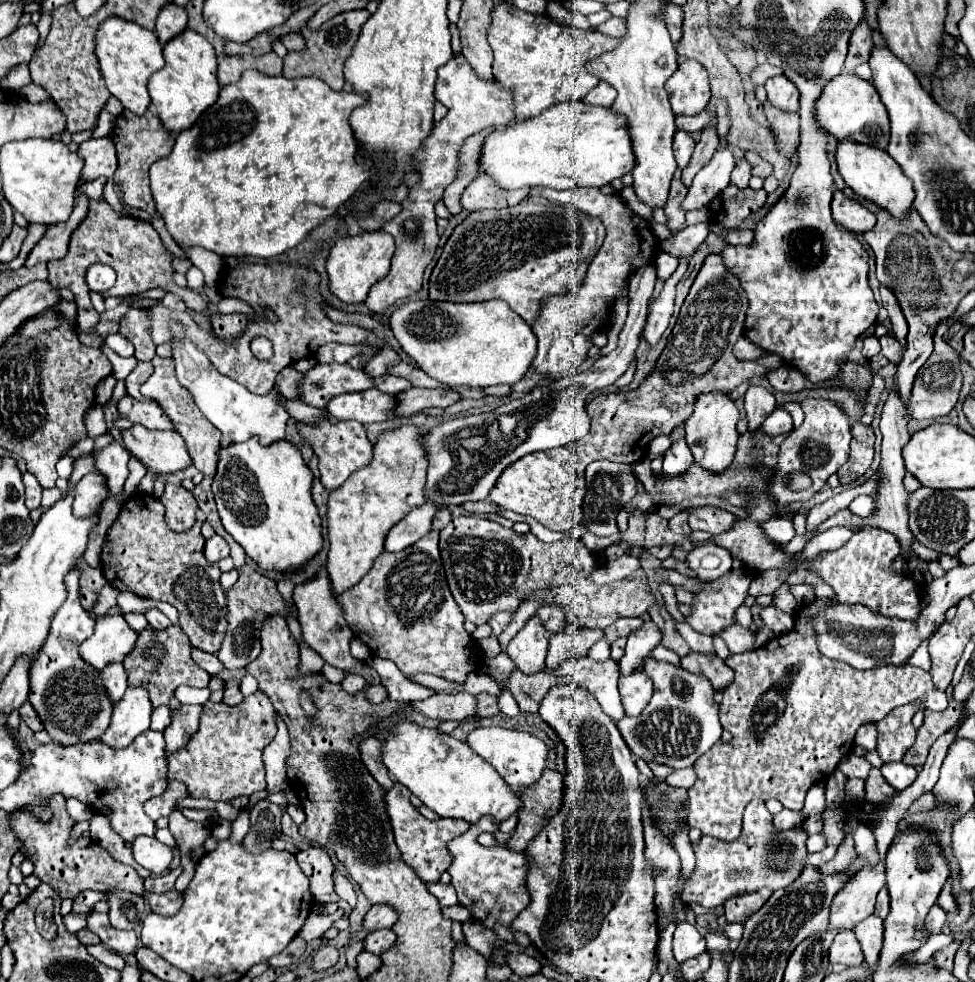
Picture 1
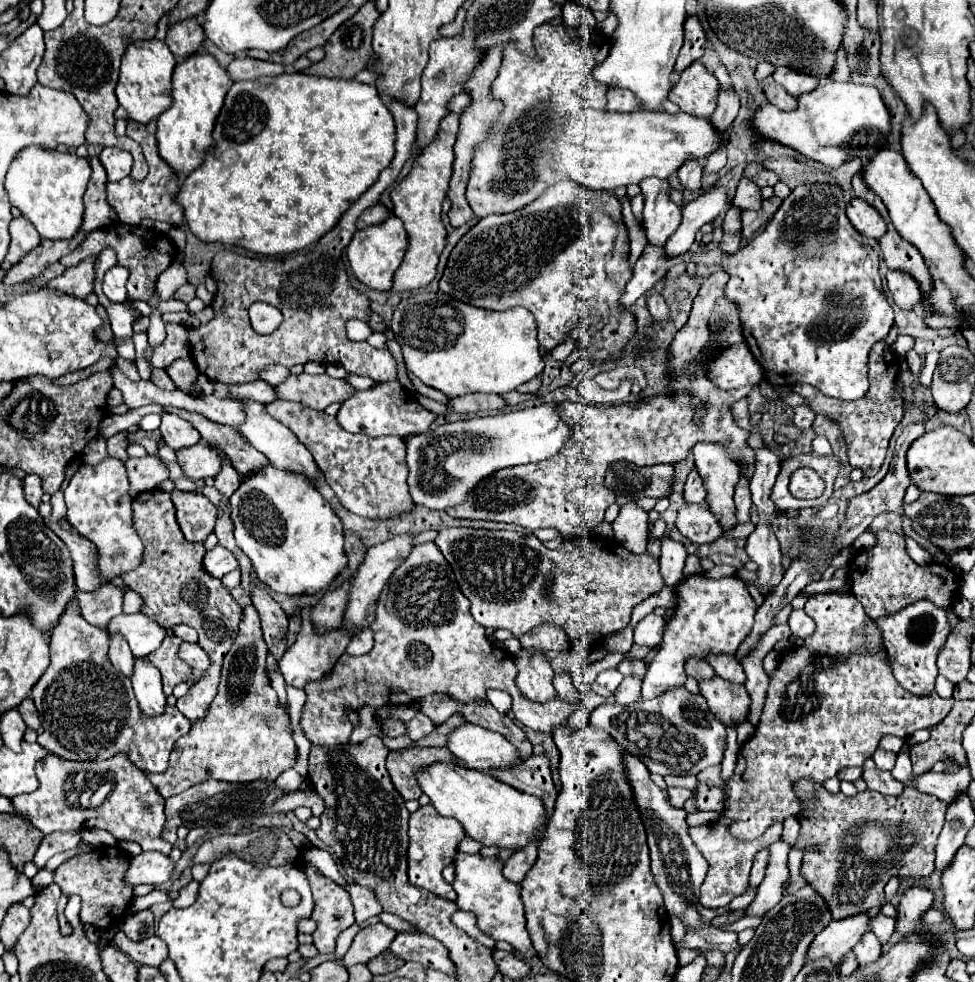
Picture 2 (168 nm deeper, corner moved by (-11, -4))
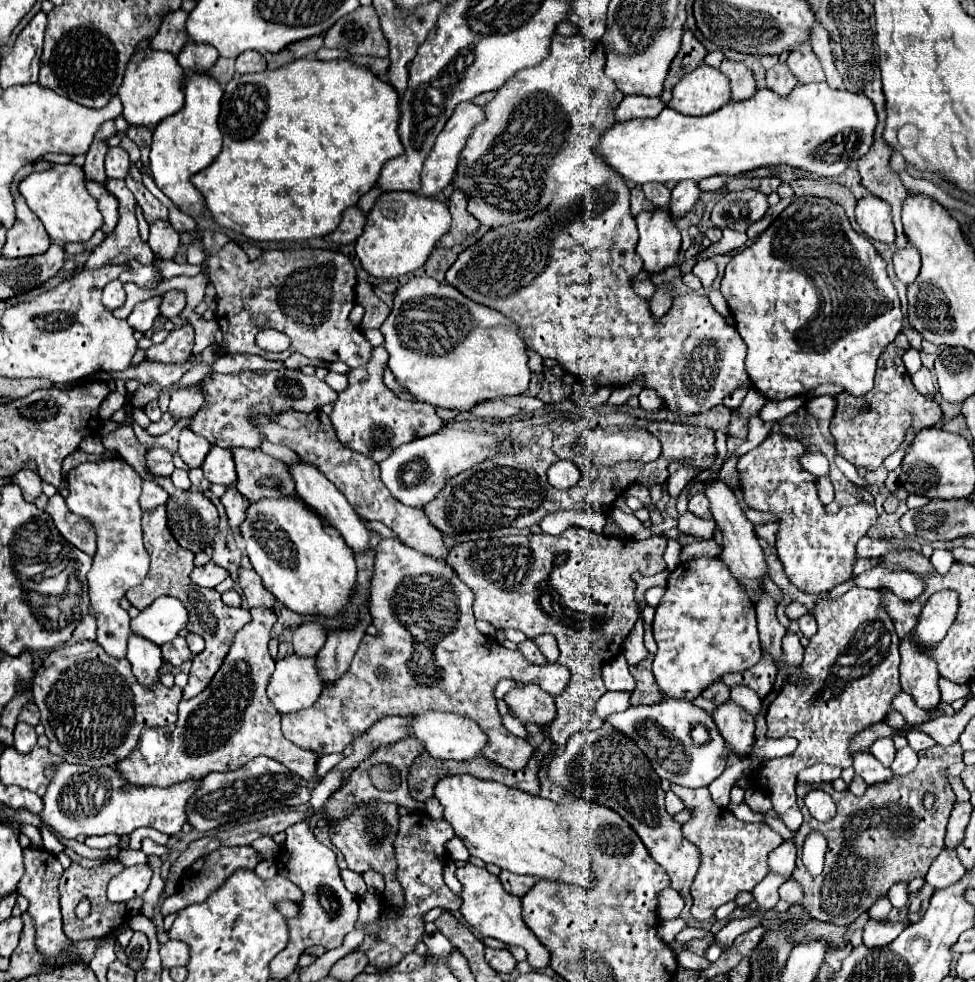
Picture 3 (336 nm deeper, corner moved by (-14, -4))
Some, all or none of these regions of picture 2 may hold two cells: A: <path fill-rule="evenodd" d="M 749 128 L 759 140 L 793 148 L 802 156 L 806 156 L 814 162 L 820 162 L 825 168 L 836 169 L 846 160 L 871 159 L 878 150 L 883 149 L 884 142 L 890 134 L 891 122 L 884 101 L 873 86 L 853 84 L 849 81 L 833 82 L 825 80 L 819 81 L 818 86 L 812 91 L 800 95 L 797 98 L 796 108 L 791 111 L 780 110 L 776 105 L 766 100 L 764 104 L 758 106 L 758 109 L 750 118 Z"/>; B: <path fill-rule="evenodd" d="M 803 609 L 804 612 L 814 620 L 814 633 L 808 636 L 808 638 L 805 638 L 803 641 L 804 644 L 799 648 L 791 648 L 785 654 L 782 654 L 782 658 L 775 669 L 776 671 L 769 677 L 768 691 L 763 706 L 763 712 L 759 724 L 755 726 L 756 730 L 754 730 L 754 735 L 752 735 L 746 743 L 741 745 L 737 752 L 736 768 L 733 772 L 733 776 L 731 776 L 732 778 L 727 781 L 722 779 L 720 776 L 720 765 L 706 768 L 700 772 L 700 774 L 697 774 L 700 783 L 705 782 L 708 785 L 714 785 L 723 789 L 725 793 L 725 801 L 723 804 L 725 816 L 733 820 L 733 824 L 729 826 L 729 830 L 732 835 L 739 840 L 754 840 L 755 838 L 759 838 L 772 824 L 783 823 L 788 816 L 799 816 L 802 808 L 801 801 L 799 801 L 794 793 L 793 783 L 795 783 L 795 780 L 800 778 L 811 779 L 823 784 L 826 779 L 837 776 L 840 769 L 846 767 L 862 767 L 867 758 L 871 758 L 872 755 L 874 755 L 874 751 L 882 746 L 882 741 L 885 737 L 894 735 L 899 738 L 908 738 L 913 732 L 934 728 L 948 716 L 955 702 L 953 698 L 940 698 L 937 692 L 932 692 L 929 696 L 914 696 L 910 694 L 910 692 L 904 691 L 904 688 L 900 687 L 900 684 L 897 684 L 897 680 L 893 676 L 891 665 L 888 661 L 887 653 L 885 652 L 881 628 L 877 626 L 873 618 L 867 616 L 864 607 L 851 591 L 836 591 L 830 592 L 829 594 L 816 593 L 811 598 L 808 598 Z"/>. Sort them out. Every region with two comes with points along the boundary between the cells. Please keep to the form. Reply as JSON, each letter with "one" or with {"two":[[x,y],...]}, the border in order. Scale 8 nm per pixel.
{"A":"one","B":"one"}

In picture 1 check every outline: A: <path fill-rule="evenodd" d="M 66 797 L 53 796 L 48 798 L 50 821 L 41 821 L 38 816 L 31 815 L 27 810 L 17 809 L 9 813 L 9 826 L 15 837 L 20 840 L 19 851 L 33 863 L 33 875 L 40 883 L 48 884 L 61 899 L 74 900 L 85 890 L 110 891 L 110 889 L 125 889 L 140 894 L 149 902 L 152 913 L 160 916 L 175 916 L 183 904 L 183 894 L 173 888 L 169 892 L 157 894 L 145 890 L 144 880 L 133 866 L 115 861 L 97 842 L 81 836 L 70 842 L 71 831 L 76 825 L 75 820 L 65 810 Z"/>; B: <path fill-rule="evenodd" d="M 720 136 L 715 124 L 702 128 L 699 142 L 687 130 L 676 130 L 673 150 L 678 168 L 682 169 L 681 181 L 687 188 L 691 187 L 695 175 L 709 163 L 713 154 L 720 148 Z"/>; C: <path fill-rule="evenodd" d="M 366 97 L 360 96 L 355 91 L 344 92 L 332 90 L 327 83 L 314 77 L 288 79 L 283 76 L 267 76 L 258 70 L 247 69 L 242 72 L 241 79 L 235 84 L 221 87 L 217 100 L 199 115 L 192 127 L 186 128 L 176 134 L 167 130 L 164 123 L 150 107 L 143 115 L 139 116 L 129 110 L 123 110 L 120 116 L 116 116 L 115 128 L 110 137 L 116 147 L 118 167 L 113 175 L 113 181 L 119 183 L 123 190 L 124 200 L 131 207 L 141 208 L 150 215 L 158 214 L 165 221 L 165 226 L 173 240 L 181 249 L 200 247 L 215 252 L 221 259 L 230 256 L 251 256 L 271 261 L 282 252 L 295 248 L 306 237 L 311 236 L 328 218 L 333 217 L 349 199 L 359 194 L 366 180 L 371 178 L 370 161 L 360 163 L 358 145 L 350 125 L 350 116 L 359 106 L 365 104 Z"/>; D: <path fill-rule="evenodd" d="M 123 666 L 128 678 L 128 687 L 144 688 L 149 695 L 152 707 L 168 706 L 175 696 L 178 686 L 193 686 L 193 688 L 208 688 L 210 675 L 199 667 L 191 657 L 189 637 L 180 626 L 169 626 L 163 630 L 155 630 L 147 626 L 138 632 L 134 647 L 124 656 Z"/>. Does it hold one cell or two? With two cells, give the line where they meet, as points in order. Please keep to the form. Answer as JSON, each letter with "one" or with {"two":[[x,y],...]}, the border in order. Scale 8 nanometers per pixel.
{"A":"one","B":{"two":[[696,142],[689,161],[682,169]]},"C":{"two":[[177,134],[170,152],[165,157],[157,159],[148,169],[151,197],[157,213]]},"D":"one"}

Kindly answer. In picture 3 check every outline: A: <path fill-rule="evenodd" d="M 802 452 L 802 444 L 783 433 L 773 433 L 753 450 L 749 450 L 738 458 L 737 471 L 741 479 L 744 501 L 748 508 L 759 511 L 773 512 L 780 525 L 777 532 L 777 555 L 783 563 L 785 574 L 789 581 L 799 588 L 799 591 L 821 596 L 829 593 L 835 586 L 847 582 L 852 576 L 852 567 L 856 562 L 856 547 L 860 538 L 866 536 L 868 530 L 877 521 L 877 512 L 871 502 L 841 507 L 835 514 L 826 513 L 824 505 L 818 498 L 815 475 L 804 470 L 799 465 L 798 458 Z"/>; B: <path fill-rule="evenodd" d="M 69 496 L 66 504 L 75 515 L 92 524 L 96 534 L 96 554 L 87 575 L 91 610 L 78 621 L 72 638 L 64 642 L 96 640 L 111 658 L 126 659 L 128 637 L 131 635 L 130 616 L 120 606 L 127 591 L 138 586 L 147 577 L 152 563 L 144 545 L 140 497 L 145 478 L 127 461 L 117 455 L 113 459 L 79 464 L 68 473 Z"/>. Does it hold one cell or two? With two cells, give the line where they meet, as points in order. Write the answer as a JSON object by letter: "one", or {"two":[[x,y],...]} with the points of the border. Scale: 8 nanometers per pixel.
{"A":"one","B":{"two":[[91,608],[95,614],[95,622],[97,624],[96,639]]}}

